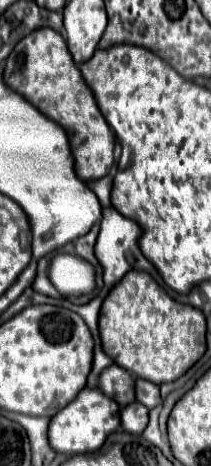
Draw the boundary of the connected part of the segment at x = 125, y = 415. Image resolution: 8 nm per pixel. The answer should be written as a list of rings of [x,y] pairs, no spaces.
[[[130,403],[120,411],[120,419],[124,431],[140,435],[148,425],[148,407],[144,407],[142,403]]]

